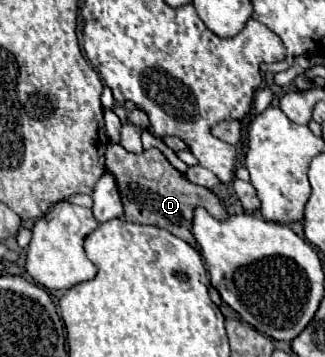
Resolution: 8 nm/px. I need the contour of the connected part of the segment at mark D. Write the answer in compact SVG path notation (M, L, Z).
M109 143L105 157L107 157L107 171L115 177L127 221L167 229L169 233L177 235L179 239L187 241L191 247L199 251L195 237L191 235L195 207L207 209L215 219L227 219L229 215L223 203L219 201L219 197L211 189L205 189L187 181L187 177L181 175L159 149L149 149L149 151L143 151L141 155L135 155L135 153L123 151L119 143Z

